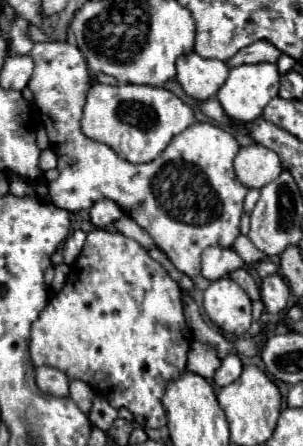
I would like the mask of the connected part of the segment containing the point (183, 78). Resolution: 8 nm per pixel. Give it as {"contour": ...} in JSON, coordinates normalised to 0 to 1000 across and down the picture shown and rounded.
{"contour":[[[627,114],[581,137],[581,177],[640,222],[693,222],[739,191],[759,150],[726,132],[673,132]]]}

